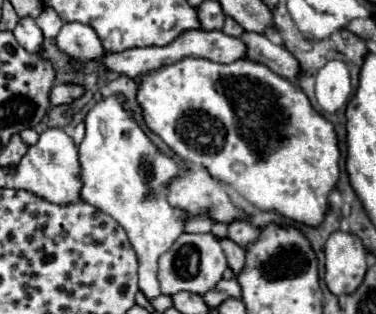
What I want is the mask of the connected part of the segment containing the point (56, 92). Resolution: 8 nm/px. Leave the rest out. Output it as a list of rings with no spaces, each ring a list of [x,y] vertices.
[[[55,84],[51,88],[51,94],[49,94],[49,100],[53,106],[59,106],[59,104],[69,104],[73,102],[75,98],[79,98],[83,94],[83,90],[79,86],[73,86],[73,84]]]

